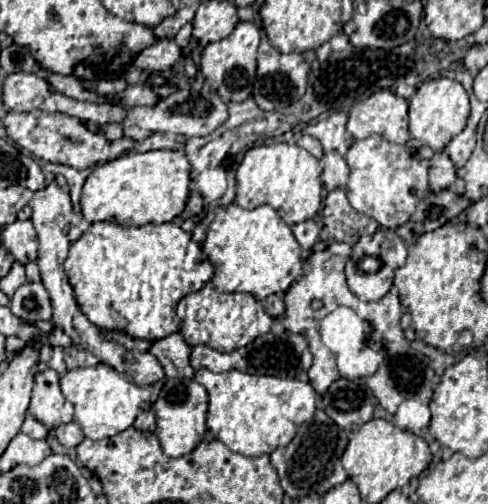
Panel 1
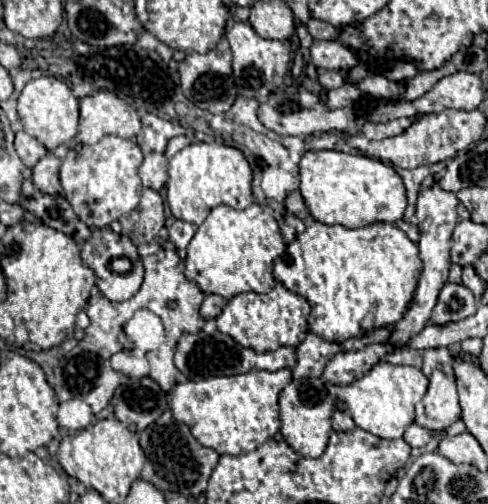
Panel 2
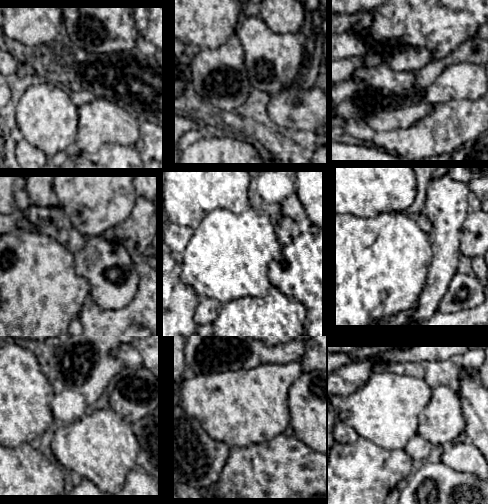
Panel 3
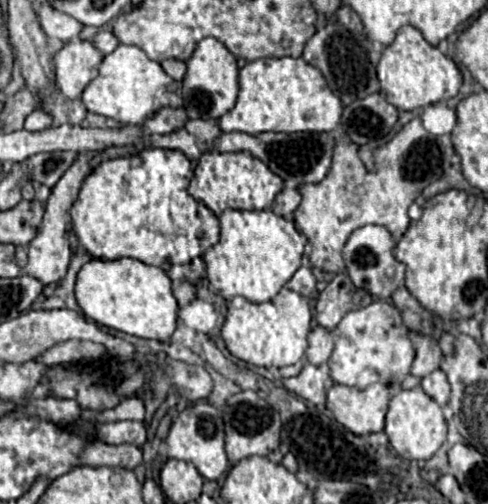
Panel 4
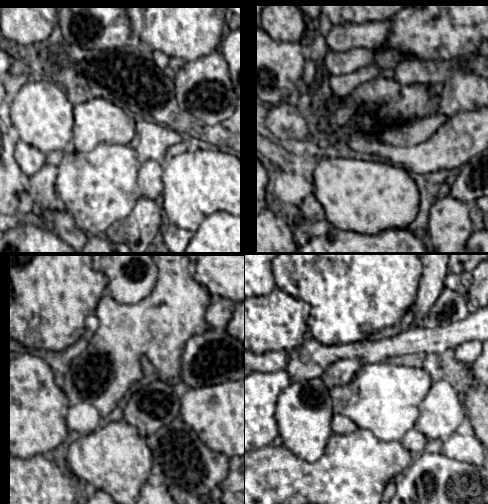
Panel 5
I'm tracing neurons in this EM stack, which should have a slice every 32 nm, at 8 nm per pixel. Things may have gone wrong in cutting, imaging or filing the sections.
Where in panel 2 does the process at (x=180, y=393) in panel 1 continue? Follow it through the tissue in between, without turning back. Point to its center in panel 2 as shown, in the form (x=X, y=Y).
(x=306, y=409)

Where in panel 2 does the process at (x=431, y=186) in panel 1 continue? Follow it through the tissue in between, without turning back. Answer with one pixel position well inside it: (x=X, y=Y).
(x=45, y=177)

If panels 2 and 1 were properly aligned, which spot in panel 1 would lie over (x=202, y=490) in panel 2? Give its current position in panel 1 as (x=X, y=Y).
(x=285, y=490)

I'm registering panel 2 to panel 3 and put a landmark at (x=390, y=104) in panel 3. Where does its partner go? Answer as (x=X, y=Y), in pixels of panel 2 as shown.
(x=384, y=113)

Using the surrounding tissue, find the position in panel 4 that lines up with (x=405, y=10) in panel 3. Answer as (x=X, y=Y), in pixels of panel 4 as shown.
(x=54, y=457)

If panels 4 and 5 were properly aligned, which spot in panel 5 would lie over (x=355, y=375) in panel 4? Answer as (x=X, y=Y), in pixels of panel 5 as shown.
(x=110, y=155)

